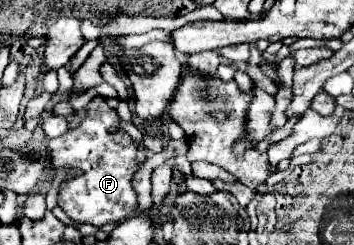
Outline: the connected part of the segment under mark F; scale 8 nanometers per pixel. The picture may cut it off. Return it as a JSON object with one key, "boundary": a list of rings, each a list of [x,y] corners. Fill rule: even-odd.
{"boundary":[[[97,95],[91,99],[79,127],[69,129],[57,139],[49,139],[49,167],[65,169],[57,203],[75,223],[103,227],[105,223],[121,223],[137,213],[139,203],[133,187],[133,175],[139,169],[135,163],[137,147],[119,123],[117,111],[107,105],[105,97]],[[71,169],[79,169],[81,175],[69,175]]]}

